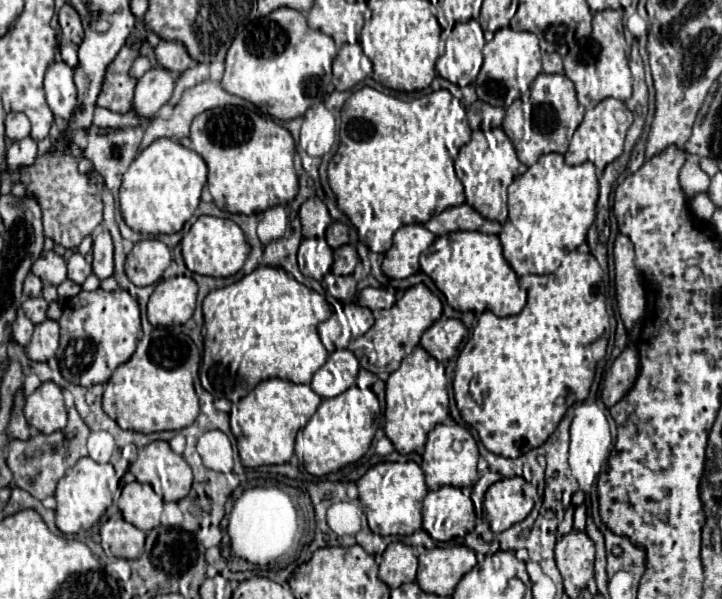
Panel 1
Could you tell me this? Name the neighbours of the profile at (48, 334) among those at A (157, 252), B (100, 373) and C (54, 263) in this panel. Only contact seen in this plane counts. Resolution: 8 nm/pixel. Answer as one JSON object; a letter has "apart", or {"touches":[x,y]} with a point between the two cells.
{"A":"apart","B":{"touches":[58,337]},"C":"apart"}

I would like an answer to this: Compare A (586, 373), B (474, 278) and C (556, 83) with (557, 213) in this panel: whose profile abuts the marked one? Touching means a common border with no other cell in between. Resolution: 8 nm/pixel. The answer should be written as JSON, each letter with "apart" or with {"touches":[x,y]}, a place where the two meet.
{"A":{"touches":[553,272]},"B":{"touches":[505,258]},"C":{"touches":[546,153]}}

